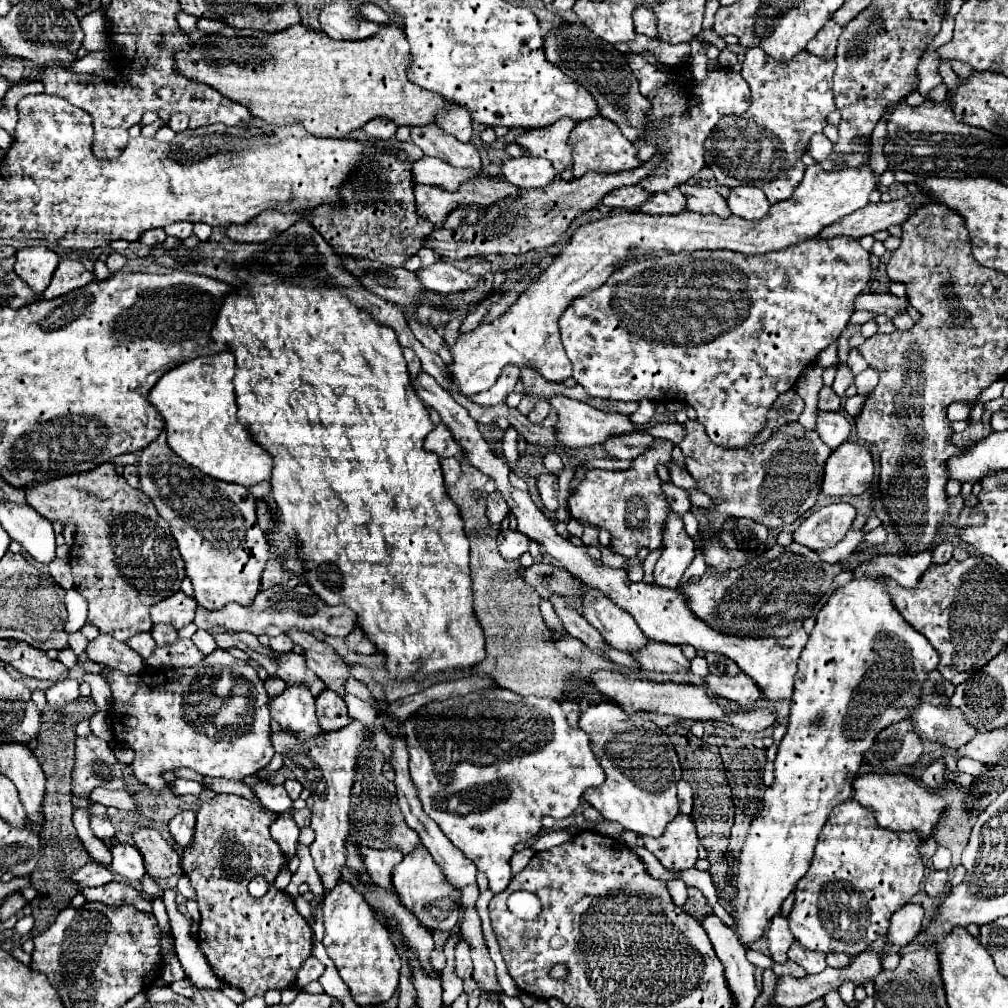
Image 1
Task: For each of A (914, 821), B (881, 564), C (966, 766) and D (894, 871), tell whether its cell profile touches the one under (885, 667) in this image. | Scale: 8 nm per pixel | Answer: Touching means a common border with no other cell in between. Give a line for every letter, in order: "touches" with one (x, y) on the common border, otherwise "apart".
A: touches (852, 786)
B: touches (869, 575)
C: apart
D: touches (817, 841)

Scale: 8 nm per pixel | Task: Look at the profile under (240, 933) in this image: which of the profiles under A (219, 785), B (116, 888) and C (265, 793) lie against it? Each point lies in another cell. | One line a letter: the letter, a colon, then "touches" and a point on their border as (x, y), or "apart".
A: touches (238, 795)
B: apart
C: touches (266, 808)

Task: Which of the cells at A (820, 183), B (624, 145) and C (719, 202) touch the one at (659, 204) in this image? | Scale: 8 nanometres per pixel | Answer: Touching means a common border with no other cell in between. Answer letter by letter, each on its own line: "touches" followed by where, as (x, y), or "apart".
A: touches (661, 213)
B: apart
C: touches (682, 195)

